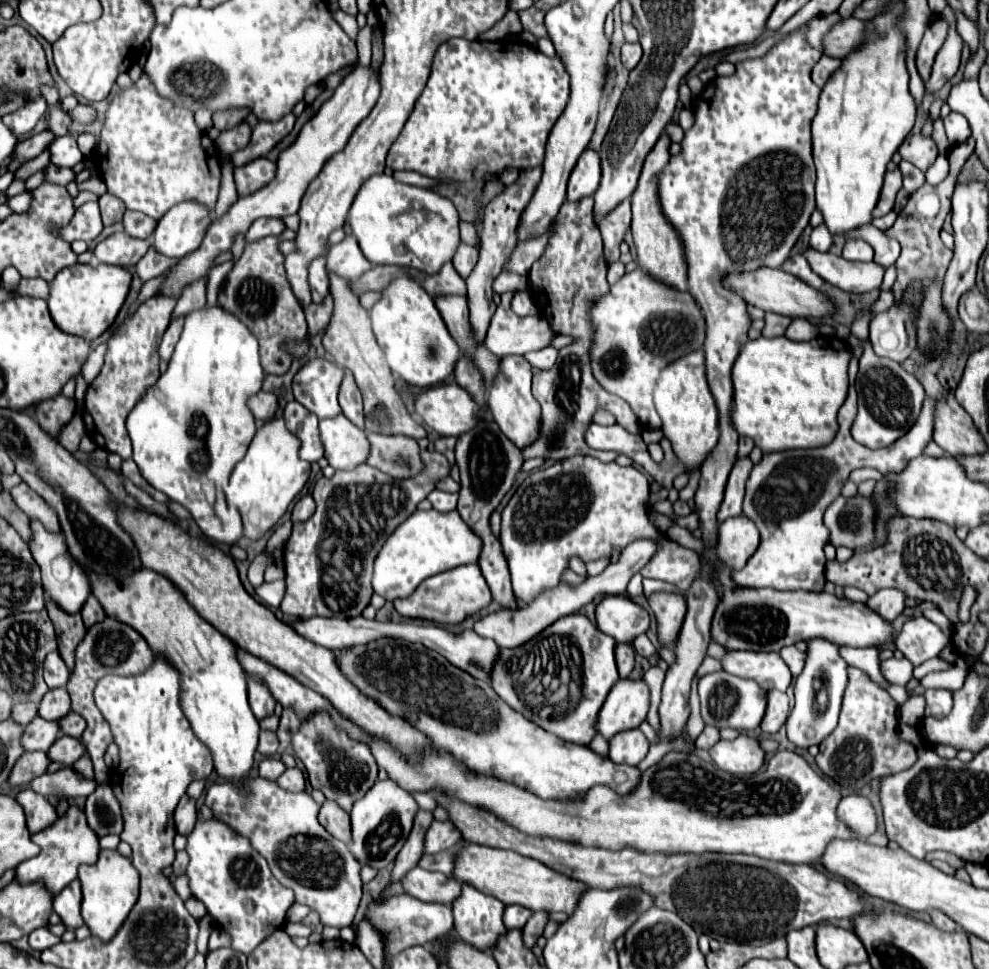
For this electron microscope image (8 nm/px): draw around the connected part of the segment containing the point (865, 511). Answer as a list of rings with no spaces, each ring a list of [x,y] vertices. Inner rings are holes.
[[[857,495],[853,499],[845,499],[845,497],[835,499],[835,503],[831,503],[827,507],[823,523],[831,531],[831,543],[835,547],[845,545],[853,551],[859,551],[859,549],[871,547],[871,543],[873,543],[873,537],[875,537],[873,535],[873,519],[875,519],[875,507],[873,507],[871,499],[863,499],[861,495]]]

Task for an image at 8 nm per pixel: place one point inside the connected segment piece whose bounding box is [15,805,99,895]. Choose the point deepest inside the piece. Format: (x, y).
(69, 842)

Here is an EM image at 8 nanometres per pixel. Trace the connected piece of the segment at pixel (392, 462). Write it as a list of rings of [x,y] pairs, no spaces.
[[[369,433],[367,437],[371,443],[367,465],[395,479],[415,477],[423,469],[419,445],[415,439],[405,435],[379,435],[379,433]]]

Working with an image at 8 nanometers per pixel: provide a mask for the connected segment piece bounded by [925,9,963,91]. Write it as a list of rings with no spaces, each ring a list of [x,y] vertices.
[[[943,9],[941,17],[947,21],[949,33],[947,33],[947,41],[943,43],[943,47],[939,49],[939,53],[935,57],[931,79],[925,83],[925,87],[929,91],[939,91],[949,81],[949,77],[953,77],[957,73],[961,51],[963,51],[963,39],[957,33],[957,21],[955,21],[953,9]]]

